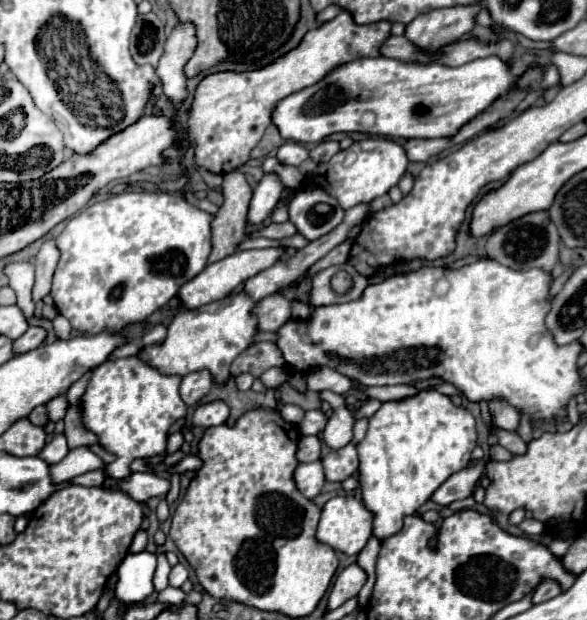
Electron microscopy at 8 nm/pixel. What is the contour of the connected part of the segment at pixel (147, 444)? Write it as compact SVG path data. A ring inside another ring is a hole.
M137 357L105 361L93 371L81 399L83 423L99 437L103 449L117 455L117 461L109 463L105 469L111 477L127 477L133 459L153 457L165 451L169 427L187 413L179 385L179 375L161 375Z

